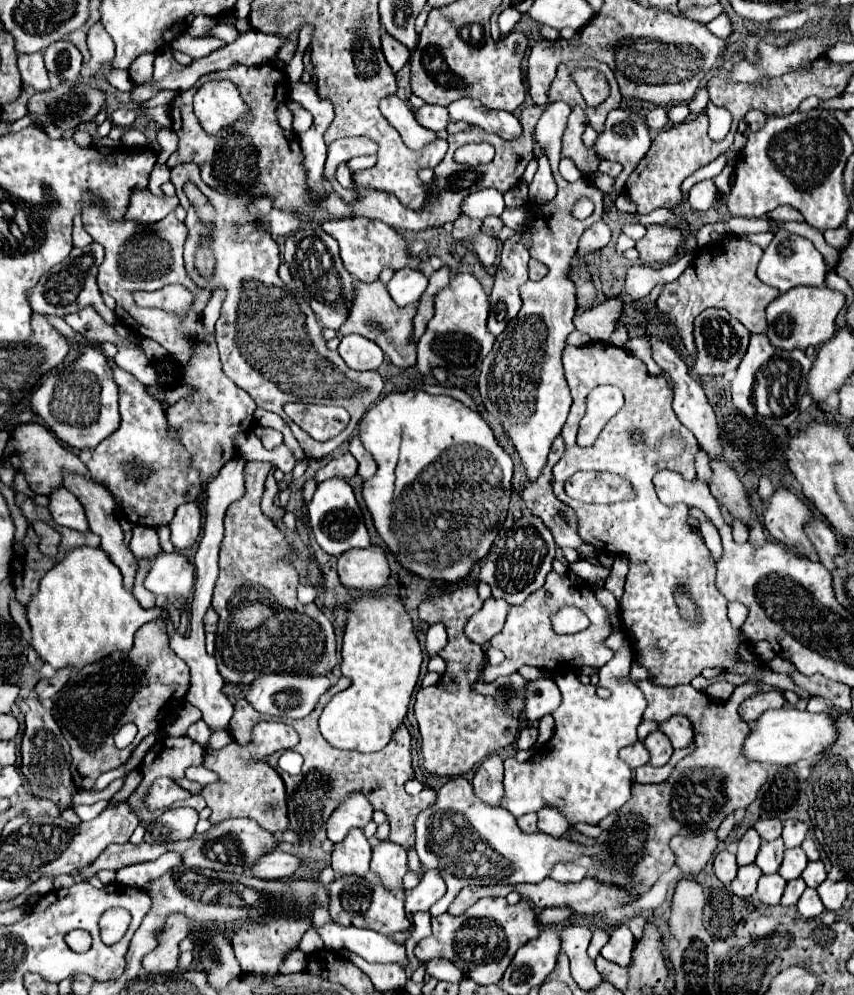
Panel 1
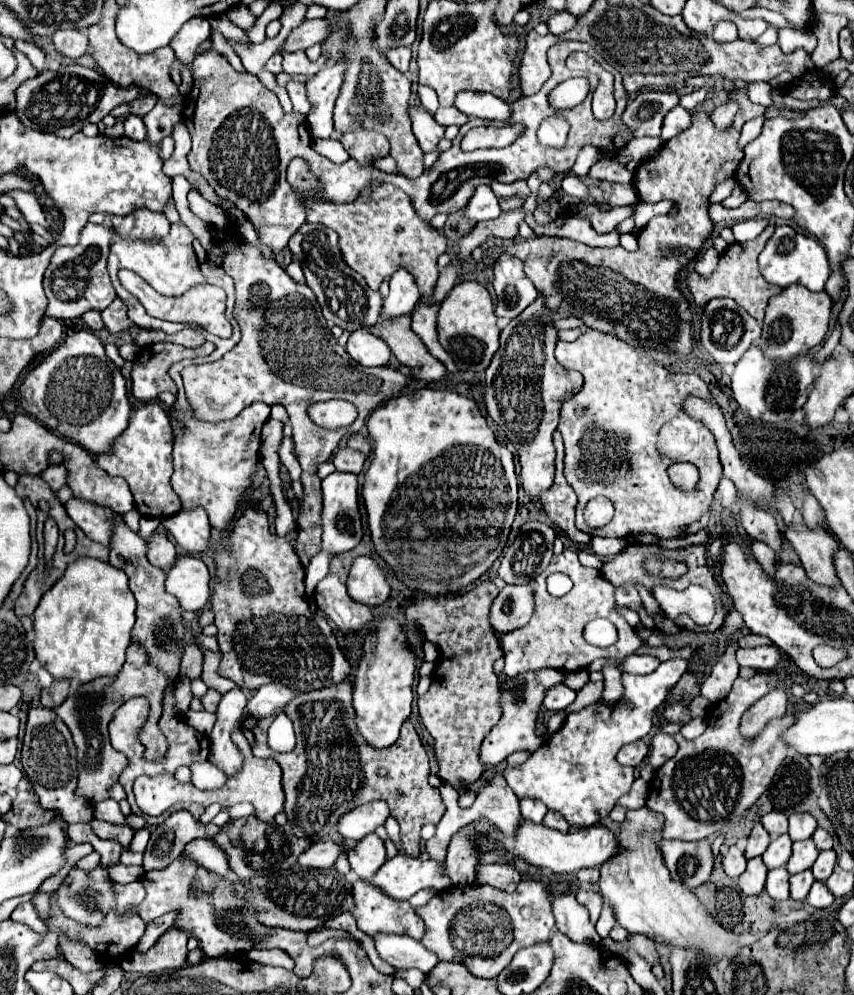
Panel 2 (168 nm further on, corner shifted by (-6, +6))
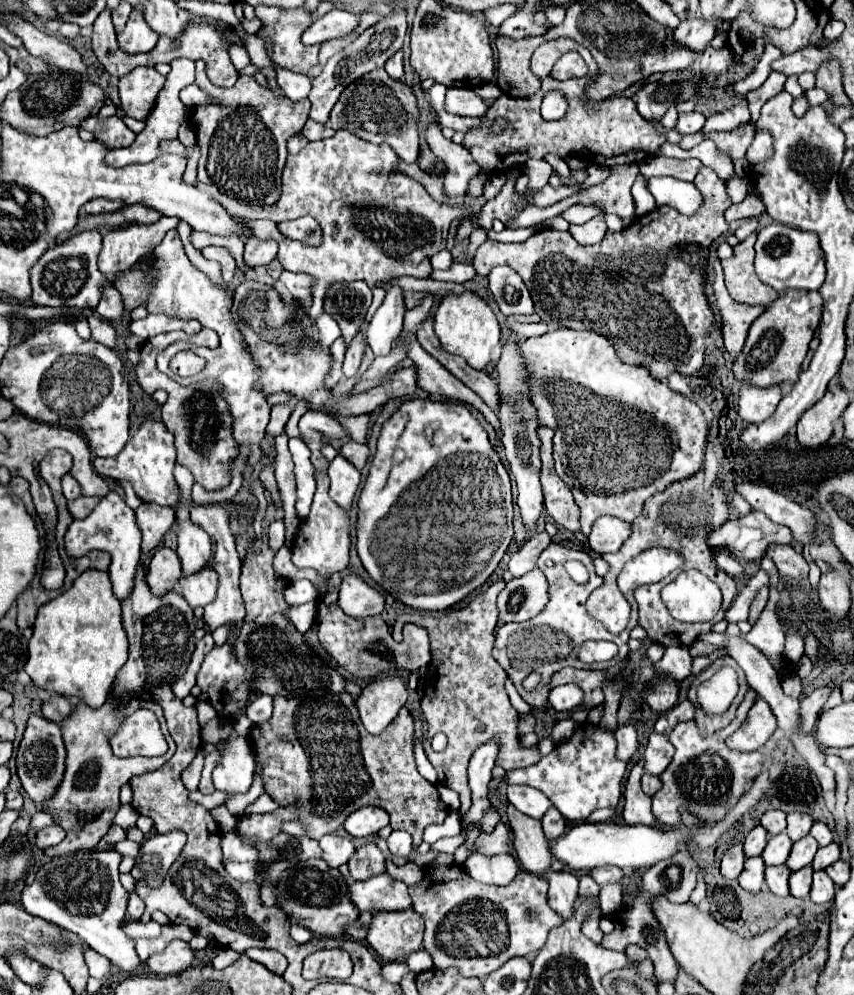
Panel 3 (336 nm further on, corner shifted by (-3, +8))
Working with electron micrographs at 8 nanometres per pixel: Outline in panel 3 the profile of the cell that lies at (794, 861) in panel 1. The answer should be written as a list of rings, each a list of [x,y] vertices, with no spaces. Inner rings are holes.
[[[810,835],[802,837],[800,841],[794,843],[786,865],[788,865],[792,871],[798,871],[798,869],[810,865],[812,859],[814,859],[814,855],[816,855],[816,849],[818,849],[818,843],[814,841],[814,837],[810,837]]]

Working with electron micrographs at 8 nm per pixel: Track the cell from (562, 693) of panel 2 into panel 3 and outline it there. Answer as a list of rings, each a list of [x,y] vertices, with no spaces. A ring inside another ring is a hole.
[[[574,683],[554,687],[550,693],[550,705],[556,711],[574,711],[582,703],[584,703],[584,691]]]

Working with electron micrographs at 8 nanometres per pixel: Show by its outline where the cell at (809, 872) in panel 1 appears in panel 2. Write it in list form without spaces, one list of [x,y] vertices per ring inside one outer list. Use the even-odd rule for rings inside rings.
[[[829,849],[829,851],[821,851],[821,853],[819,853],[819,857],[817,857],[817,861],[813,863],[811,871],[813,871],[813,877],[815,877],[817,881],[825,881],[825,879],[831,875],[833,867],[835,867],[835,851]]]

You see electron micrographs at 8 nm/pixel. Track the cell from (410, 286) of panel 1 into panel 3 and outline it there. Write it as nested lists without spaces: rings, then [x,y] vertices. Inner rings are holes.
[[[388,289],[384,303],[378,307],[368,325],[368,345],[372,347],[374,355],[386,355],[392,349],[394,341],[402,333],[404,311],[402,289]]]

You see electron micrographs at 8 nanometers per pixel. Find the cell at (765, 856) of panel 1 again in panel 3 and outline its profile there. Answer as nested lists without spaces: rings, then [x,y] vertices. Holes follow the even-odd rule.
[[[786,833],[772,835],[762,853],[762,859],[766,865],[784,865],[790,855],[790,849],[792,849],[792,841]]]

